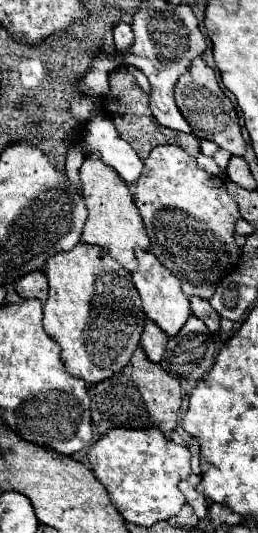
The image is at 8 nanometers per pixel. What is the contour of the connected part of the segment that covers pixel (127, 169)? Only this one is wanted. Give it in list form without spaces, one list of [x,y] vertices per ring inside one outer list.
[[[95,115],[87,123],[87,133],[83,139],[85,155],[89,157],[91,153],[99,153],[99,159],[111,165],[127,183],[135,183],[143,173],[143,161],[135,155],[127,141],[119,139],[111,117]]]

